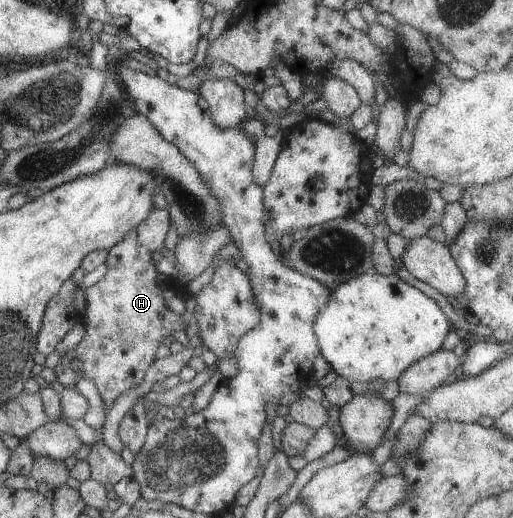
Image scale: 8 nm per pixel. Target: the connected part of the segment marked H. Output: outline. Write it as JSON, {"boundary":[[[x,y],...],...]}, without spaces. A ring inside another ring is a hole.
{"boundary":[[[153,207],[147,219],[108,251],[107,273],[100,281],[84,289],[86,334],[75,348],[62,356],[53,369],[56,381],[65,388],[74,388],[82,377],[93,380],[106,412],[122,393],[143,381],[165,337],[181,330],[190,333],[181,316],[166,305],[163,290],[156,281],[158,272],[153,253],[171,244],[171,225],[170,213]],[[73,359],[81,359],[81,372],[71,370]]]}

